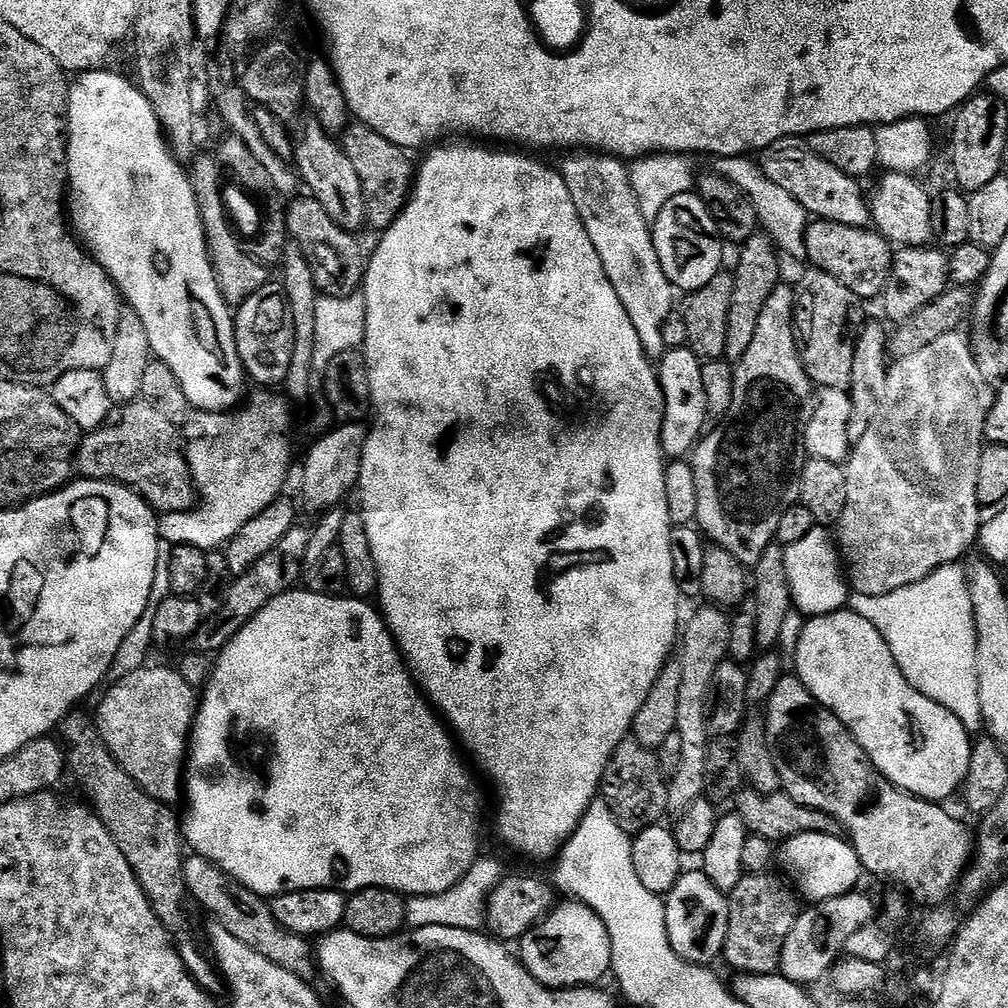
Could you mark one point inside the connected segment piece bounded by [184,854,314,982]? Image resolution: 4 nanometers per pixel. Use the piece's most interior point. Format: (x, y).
(248, 916)

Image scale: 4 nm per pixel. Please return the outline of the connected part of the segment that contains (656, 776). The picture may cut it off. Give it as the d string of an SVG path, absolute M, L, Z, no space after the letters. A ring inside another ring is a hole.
M635 738L622 741L614 750L610 762L600 782L599 795L606 802L610 814L629 834L646 830L661 823L669 815L668 784L666 777L660 773L657 753L650 748L643 748Z

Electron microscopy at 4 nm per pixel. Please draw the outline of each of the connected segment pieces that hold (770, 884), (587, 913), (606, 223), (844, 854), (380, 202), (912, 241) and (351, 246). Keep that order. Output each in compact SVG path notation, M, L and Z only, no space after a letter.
M746 874L738 886L727 893L728 929L722 960L733 968L733 973L746 976L773 975L780 966L786 934L794 930L794 922L800 917L802 904L797 893L783 879L780 881L772 875Z
M571 898L563 902L565 904L557 903L536 927L531 928L518 941L519 959L525 970L539 984L548 988L583 988L599 985L599 980L604 975L609 975L612 966L610 934L602 918L598 918L598 914L590 910L590 906Z
M572 150L565 156L568 157L558 164L558 171L566 182L566 190L570 190L570 198L574 198L574 210L578 210L586 234L590 234L598 258L602 258L602 270L606 270L618 302L638 333L638 342L649 358L659 358L666 351L662 326L666 326L666 318L677 307L678 296L676 300L672 280L664 273L660 252L648 229L650 222L642 218L642 210L634 198L628 164L621 157L591 150Z
M799 832L794 838L779 845L778 864L788 871L789 881L796 880L795 891L813 905L845 896L847 892L857 891L861 887L862 865L858 854L852 849L851 843L840 836Z
M349 123L342 133L342 147L350 158L361 183L362 198L365 200L367 227L383 230L391 226L408 204L414 187L414 160L407 151L394 142L382 138L368 124Z
M884 172L876 189L870 192L870 224L888 243L901 248L927 248L936 231L932 221L932 196L920 188L915 175L907 172Z
M304 194L287 205L285 224L291 243L308 260L317 293L325 296L354 296L361 291L366 271L366 252L351 231L336 224L319 202Z

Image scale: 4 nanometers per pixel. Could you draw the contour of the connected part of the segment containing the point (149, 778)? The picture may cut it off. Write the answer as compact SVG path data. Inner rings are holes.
M145 666L127 674L121 680L111 685L112 689L100 700L100 705L94 711L96 729L104 740L104 745L110 750L112 757L134 778L134 782L146 794L169 806L175 805L176 799L181 799L179 787L168 788L176 776L176 767L181 767L186 756L186 749L190 743L190 733L198 707L198 696L194 688L187 684L175 667L152 668Z

